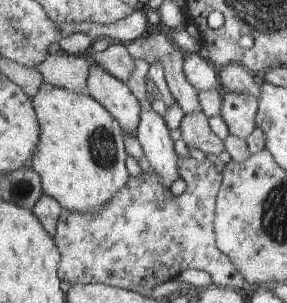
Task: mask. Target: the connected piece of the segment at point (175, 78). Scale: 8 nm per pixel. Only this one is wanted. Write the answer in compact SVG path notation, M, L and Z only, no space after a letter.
M152 28L140 40L128 44L127 49L132 58L163 66L169 91L184 114L202 111L199 90L188 81L184 72L185 58L182 58L181 50L176 47L172 38Z

